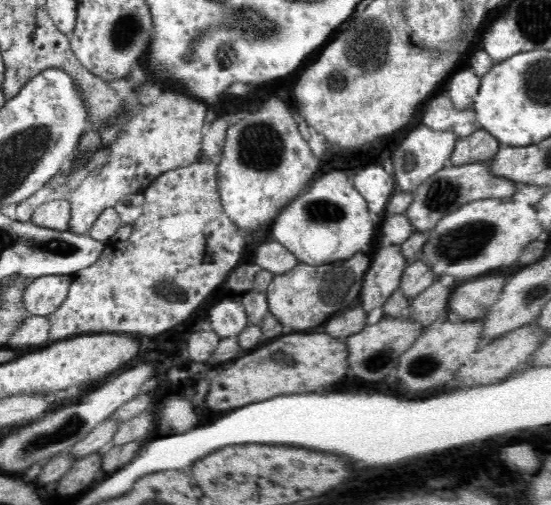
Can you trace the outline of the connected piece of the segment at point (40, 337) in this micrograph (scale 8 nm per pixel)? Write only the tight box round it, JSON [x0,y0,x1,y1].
[5,316,51,348]

